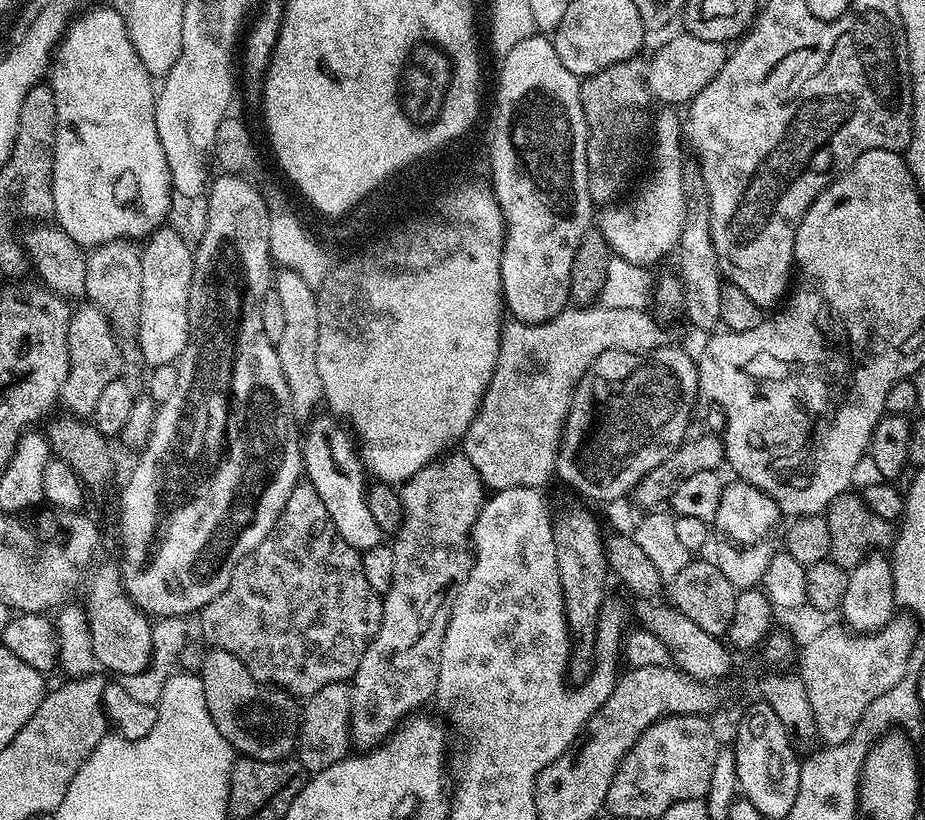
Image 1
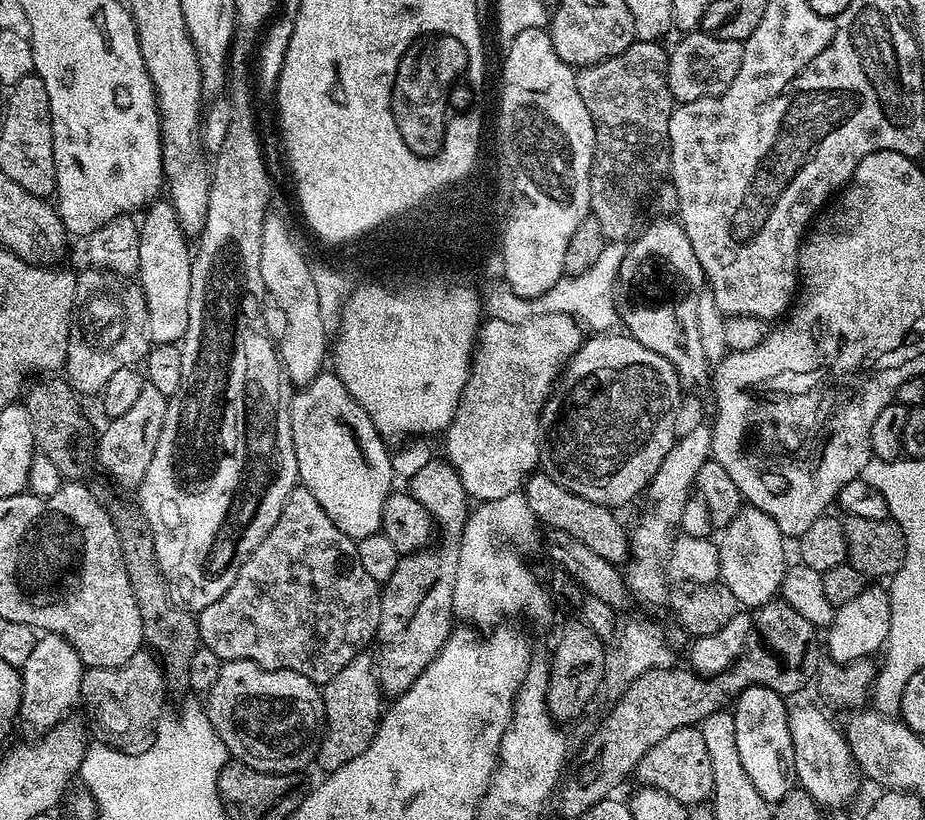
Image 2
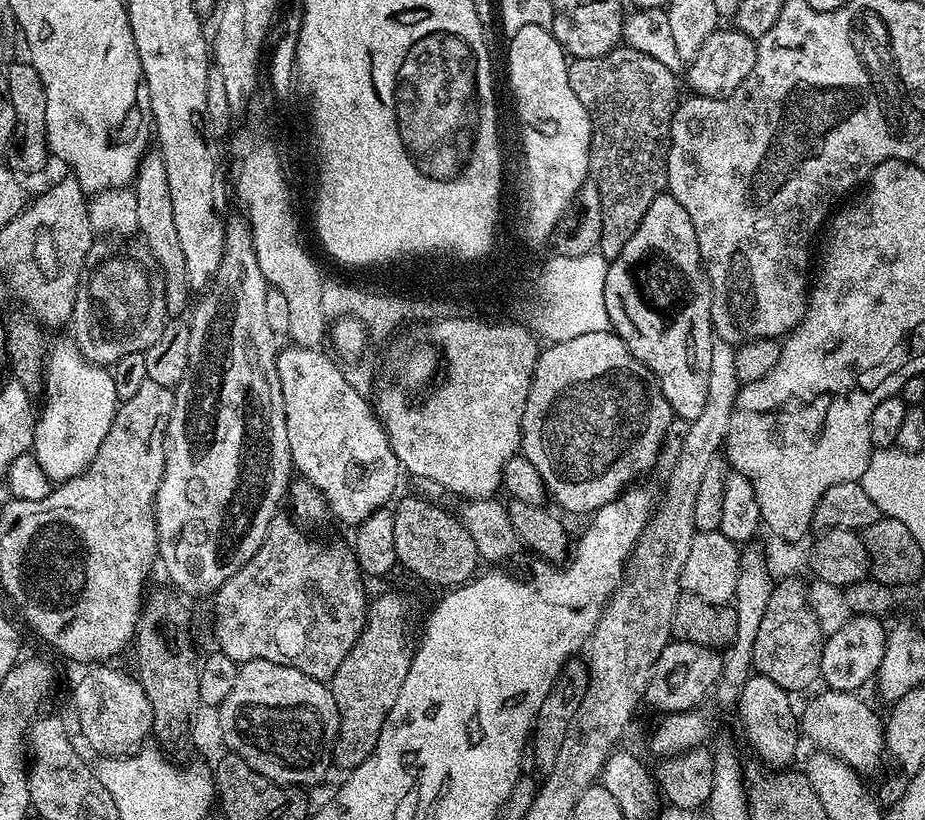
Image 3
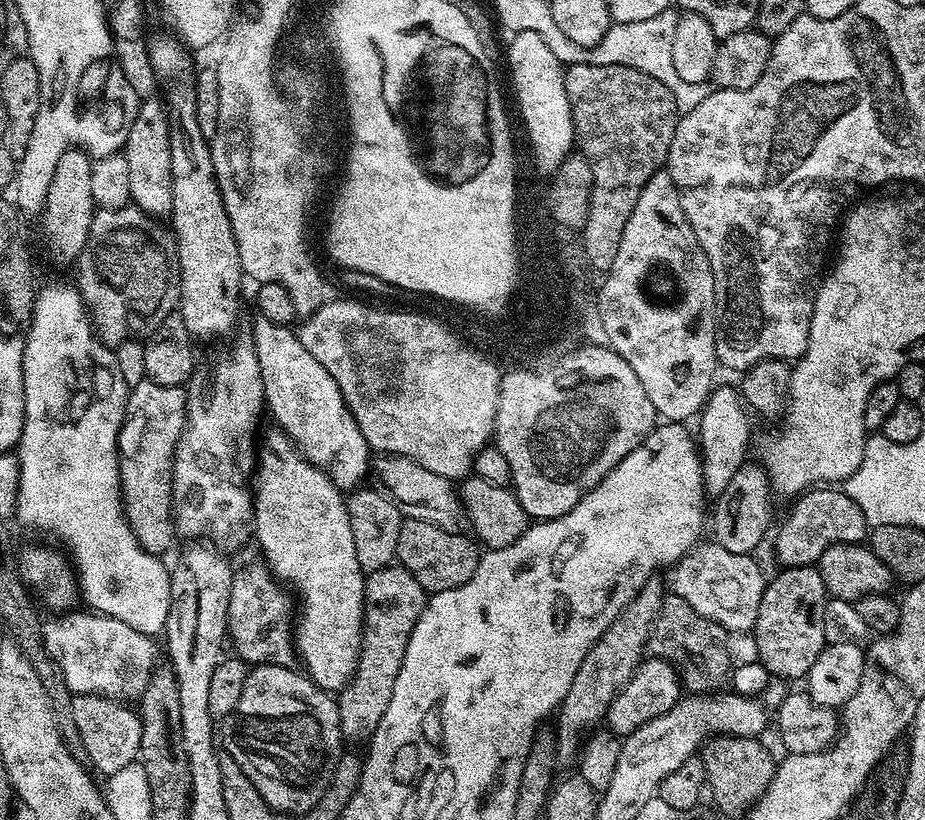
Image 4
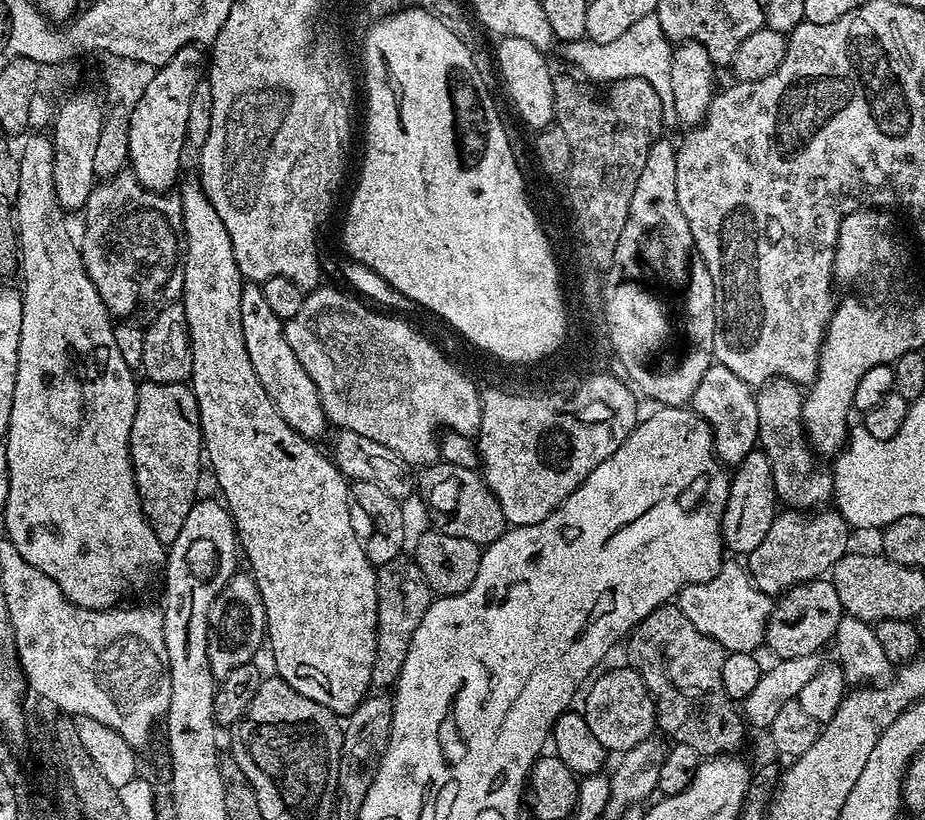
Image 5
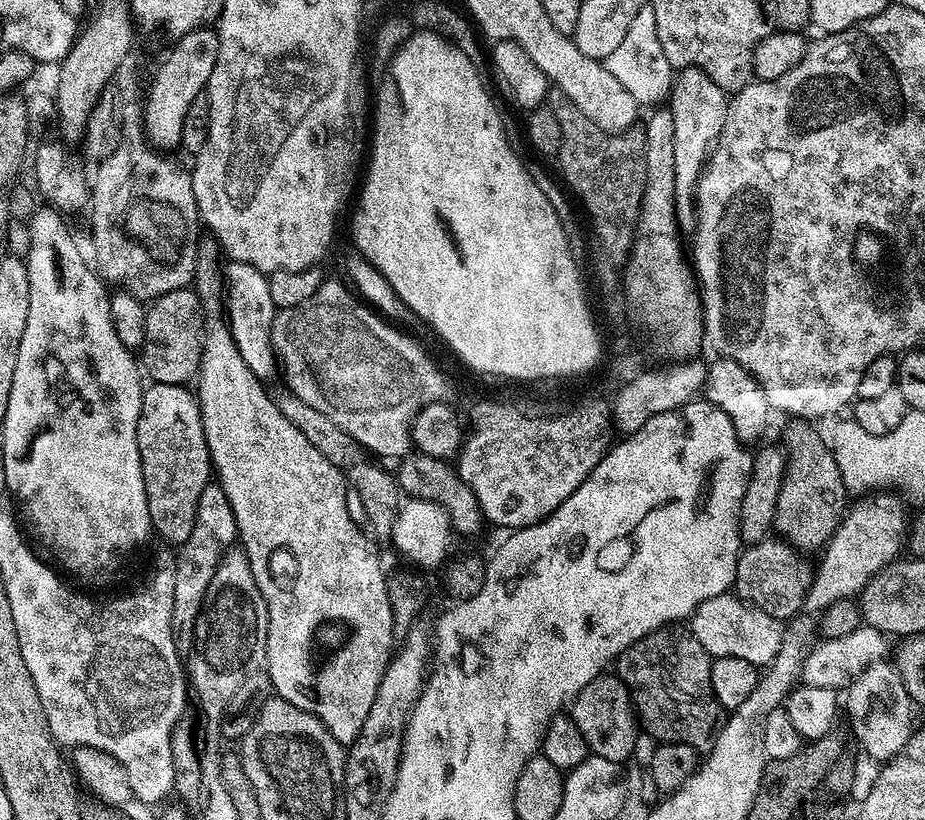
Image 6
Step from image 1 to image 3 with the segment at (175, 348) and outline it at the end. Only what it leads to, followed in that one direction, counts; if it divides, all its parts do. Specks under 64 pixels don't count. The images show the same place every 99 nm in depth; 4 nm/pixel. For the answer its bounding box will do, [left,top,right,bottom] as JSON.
[134,150,190,314]

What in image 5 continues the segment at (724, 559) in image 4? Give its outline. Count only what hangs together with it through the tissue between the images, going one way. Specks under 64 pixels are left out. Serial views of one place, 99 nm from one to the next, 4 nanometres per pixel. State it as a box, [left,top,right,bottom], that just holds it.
[678,563,773,653]

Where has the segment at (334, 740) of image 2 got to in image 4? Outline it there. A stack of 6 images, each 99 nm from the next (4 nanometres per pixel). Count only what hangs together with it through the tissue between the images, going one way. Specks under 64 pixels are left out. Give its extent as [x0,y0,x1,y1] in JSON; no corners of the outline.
[338,566,426,741]

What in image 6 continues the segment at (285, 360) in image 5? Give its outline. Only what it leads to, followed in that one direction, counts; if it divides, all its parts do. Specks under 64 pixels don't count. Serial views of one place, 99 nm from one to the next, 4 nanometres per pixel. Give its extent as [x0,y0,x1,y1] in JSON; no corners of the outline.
[226,260,278,382]

